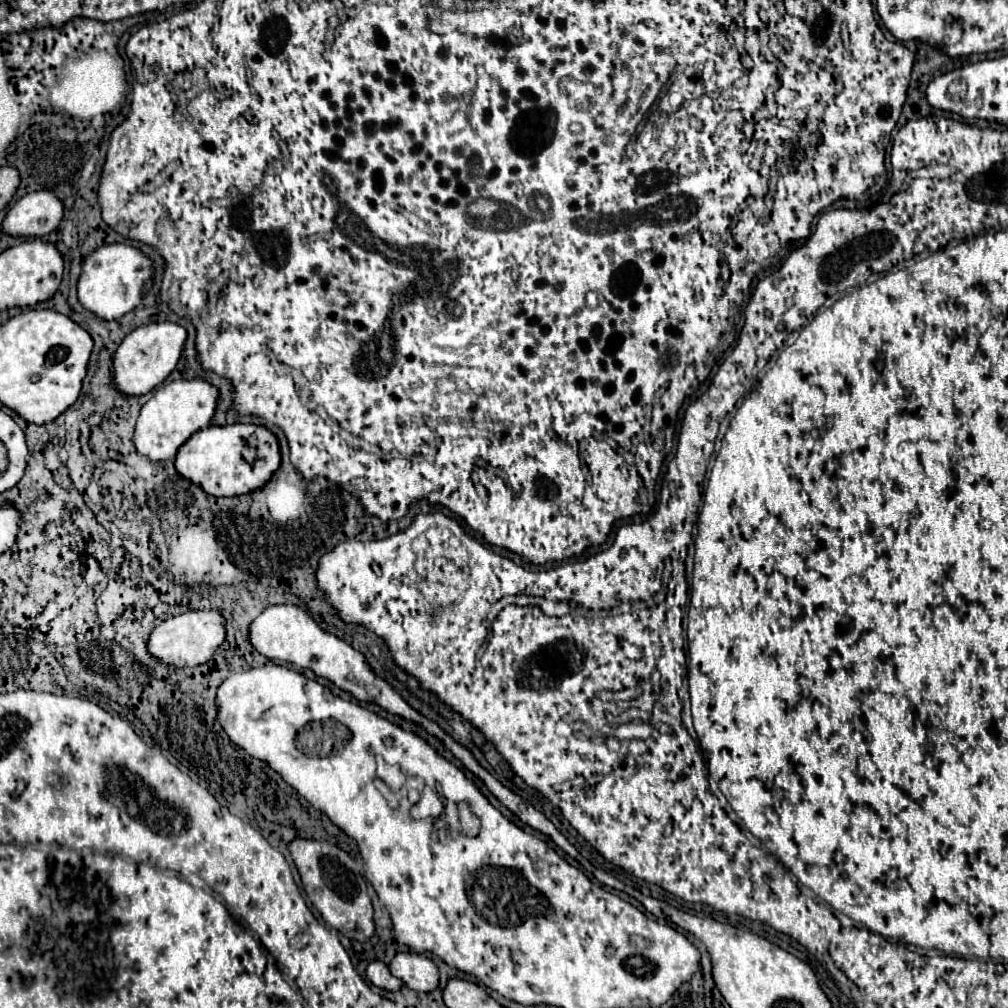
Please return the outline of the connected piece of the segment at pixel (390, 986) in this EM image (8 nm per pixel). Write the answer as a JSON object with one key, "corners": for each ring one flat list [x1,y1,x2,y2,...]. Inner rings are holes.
{"corners":[[371,962,367,966,367,978,373,986,383,988,383,990,391,990,391,992,395,992,403,986,403,982,399,978,391,976,387,964,383,964,383,962]]}

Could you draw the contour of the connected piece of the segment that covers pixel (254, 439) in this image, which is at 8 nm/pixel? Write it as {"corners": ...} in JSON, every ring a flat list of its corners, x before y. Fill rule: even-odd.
{"corners":[[257,424,207,426,195,432,177,452,175,468,193,484,201,484,213,496,239,496,261,490,281,466,281,450,275,434]]}

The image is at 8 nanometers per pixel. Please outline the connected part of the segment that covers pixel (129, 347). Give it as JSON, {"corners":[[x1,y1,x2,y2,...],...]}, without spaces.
{"corners":[[159,322,159,324,147,324,131,332,121,346,115,352,113,364,115,364,115,384,123,394,129,396,141,396,151,392,157,384,161,384,177,366,183,344,187,340,187,330,173,322]]}

